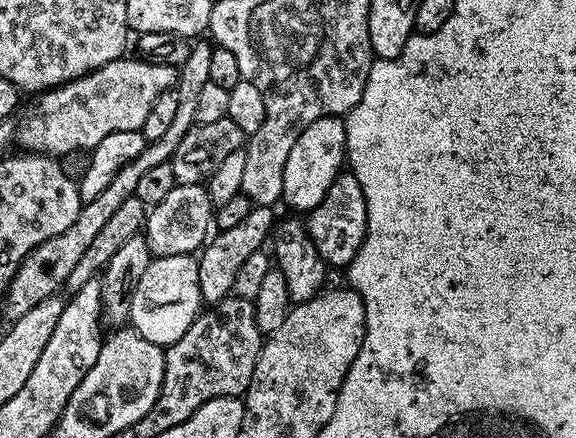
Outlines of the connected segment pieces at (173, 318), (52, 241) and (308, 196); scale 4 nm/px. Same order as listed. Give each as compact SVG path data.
M174 254L173 256L157 256L146 266L142 278L138 278L138 286L130 302L128 319L130 326L146 342L154 342L167 346L178 342L186 330L196 321L202 311L200 286L198 284L199 259L195 255Z
M204 38L197 39L192 44L186 62L182 62L179 66L175 86L178 106L172 125L167 128L166 134L147 141L142 154L138 154L138 158L126 162L126 166L122 166L122 170L118 170L118 174L114 174L110 186L106 186L106 190L102 190L102 194L98 194L98 198L83 201L78 218L74 218L74 223L67 230L62 230L62 234L54 234L54 238L46 238L46 242L42 242L37 248L30 250L30 254L26 254L26 258L18 266L18 270L2 298L5 321L11 322L22 318L22 314L34 310L34 306L38 306L38 302L57 295L61 291L59 288L63 289L67 285L74 266L81 260L82 254L86 254L90 242L94 242L94 237L101 232L102 226L106 226L106 221L118 211L118 206L122 206L122 202L126 202L126 198L136 195L138 181L153 166L162 166L171 161L174 150L178 150L178 145L181 144L186 130L190 130L190 126L196 123L198 97L202 86L206 86L210 78L210 54L213 45L207 39L205 40Z
M323 116L310 122L310 126L298 134L298 142L294 142L290 149L290 158L286 158L286 174L282 174L283 203L297 208L300 214L311 212L318 202L322 202L322 198L326 198L326 190L330 190L334 178L345 167L345 150L346 130L341 117Z

